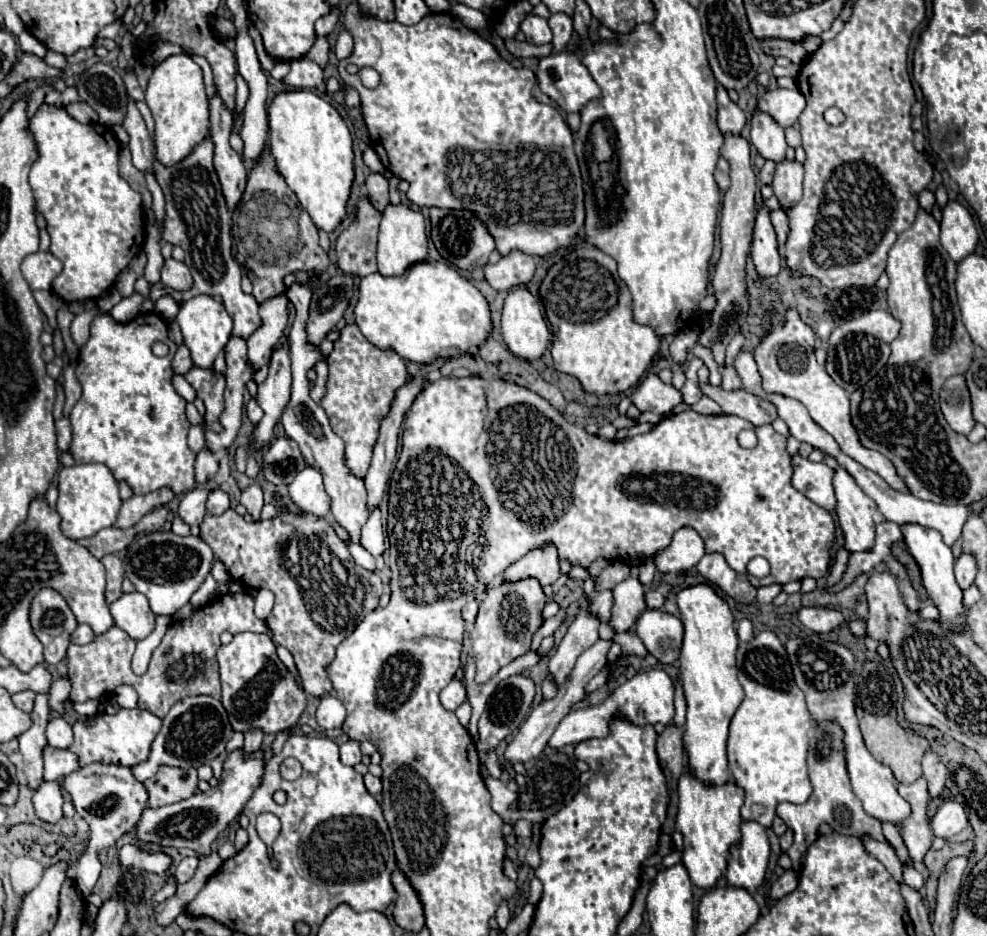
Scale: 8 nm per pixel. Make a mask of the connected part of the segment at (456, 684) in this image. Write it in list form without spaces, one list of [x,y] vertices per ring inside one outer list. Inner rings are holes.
[[[454,678],[442,692],[440,692],[440,702],[446,710],[456,710],[462,702],[466,702],[466,688],[464,684]]]

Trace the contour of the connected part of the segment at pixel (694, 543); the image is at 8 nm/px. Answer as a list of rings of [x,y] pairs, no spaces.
[[[680,528],[666,552],[654,558],[660,572],[686,572],[692,570],[704,556],[704,542],[692,528]]]

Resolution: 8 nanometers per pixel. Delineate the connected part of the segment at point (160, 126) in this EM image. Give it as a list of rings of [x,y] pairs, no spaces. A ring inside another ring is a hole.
[[[176,54],[154,68],[146,88],[146,104],[156,122],[156,158],[164,166],[174,166],[184,160],[208,136],[208,98],[204,90],[202,68],[190,56]]]

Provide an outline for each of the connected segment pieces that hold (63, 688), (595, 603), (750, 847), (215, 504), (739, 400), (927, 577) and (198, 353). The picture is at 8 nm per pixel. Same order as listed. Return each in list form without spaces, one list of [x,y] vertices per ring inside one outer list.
[[[60,678],[60,680],[54,680],[52,684],[52,690],[48,694],[48,704],[54,712],[58,714],[64,714],[66,712],[66,702],[70,700],[70,682]]]
[[[591,579],[584,581],[583,588],[584,594],[586,594],[588,602],[590,602],[588,614],[594,616],[594,618],[598,618],[600,622],[606,622],[606,624],[608,624],[608,622],[610,622],[610,614],[612,614],[613,606],[612,591],[608,590],[608,592],[600,592],[600,594],[598,594]]]
[[[742,822],[742,840],[732,848],[726,880],[730,886],[754,894],[762,884],[768,868],[770,842],[766,828],[758,822]]]
[[[214,488],[208,496],[208,514],[220,516],[230,508],[230,498],[226,492],[222,492],[220,488]]]
[[[700,382],[700,390],[702,390],[704,396],[718,402],[722,406],[724,414],[736,414],[736,416],[752,422],[754,426],[770,424],[778,416],[776,406],[770,400],[764,400],[764,398],[744,390],[744,388],[728,392],[728,390],[720,388],[720,386]]]
[[[902,524],[902,534],[904,534],[904,542],[910,550],[910,554],[914,556],[916,564],[920,566],[922,572],[922,584],[930,596],[930,600],[938,606],[940,610],[940,624],[944,628],[950,630],[958,630],[958,632],[966,632],[966,624],[956,626],[956,620],[962,620],[964,608],[962,608],[962,590],[958,588],[956,580],[954,580],[954,556],[952,550],[942,542],[942,536],[938,530],[932,528],[924,528],[920,524]]]
[[[194,296],[194,298],[190,298],[188,302],[184,302],[180,306],[176,322],[182,328],[184,344],[188,346],[188,350],[192,354],[194,366],[212,368],[214,358],[226,346],[226,342],[230,338],[230,332],[232,332],[232,320],[230,320],[226,308],[222,304],[218,304],[218,302],[214,302],[210,296]]]

